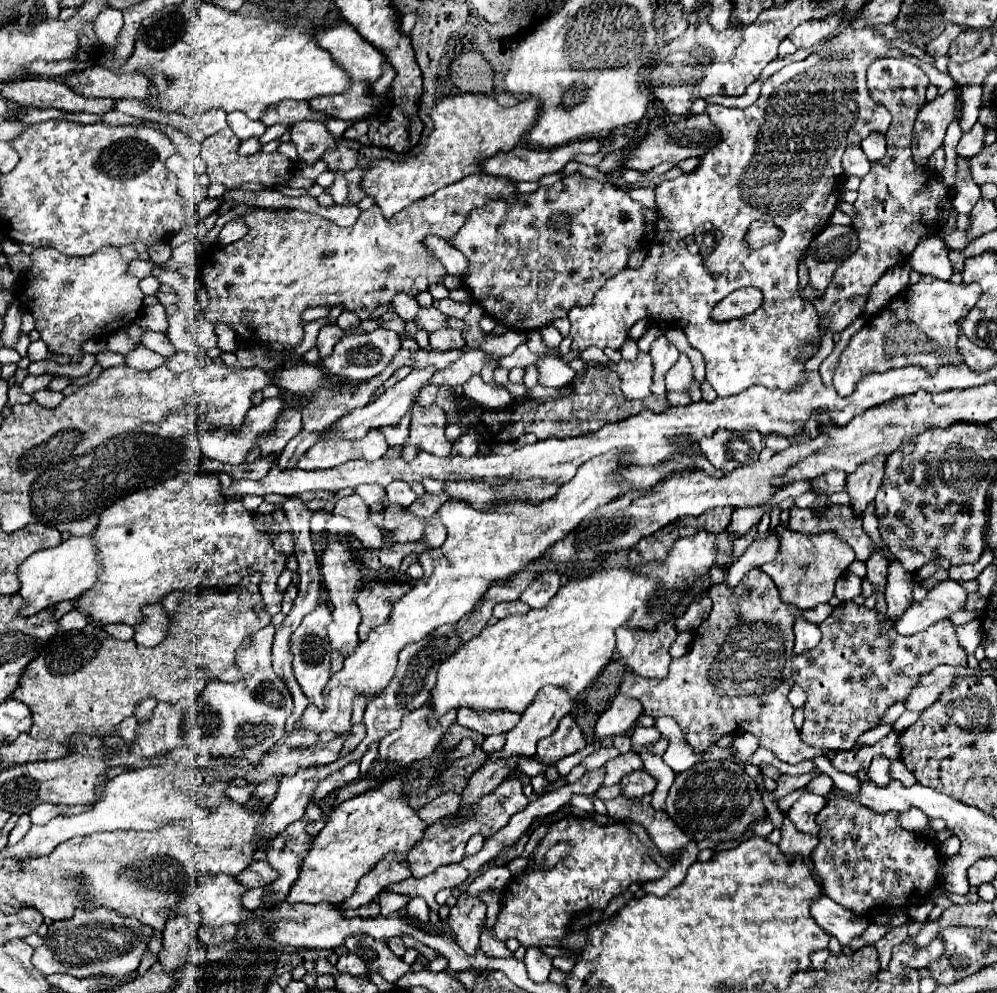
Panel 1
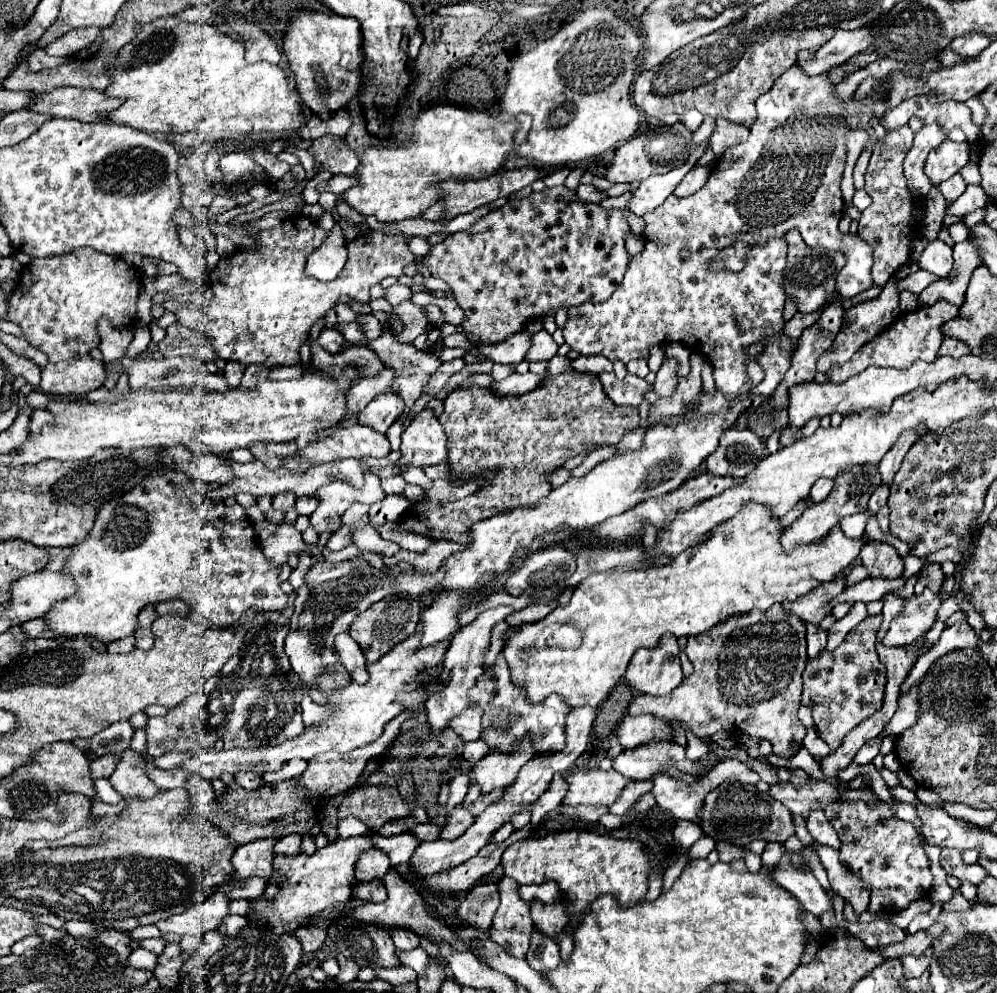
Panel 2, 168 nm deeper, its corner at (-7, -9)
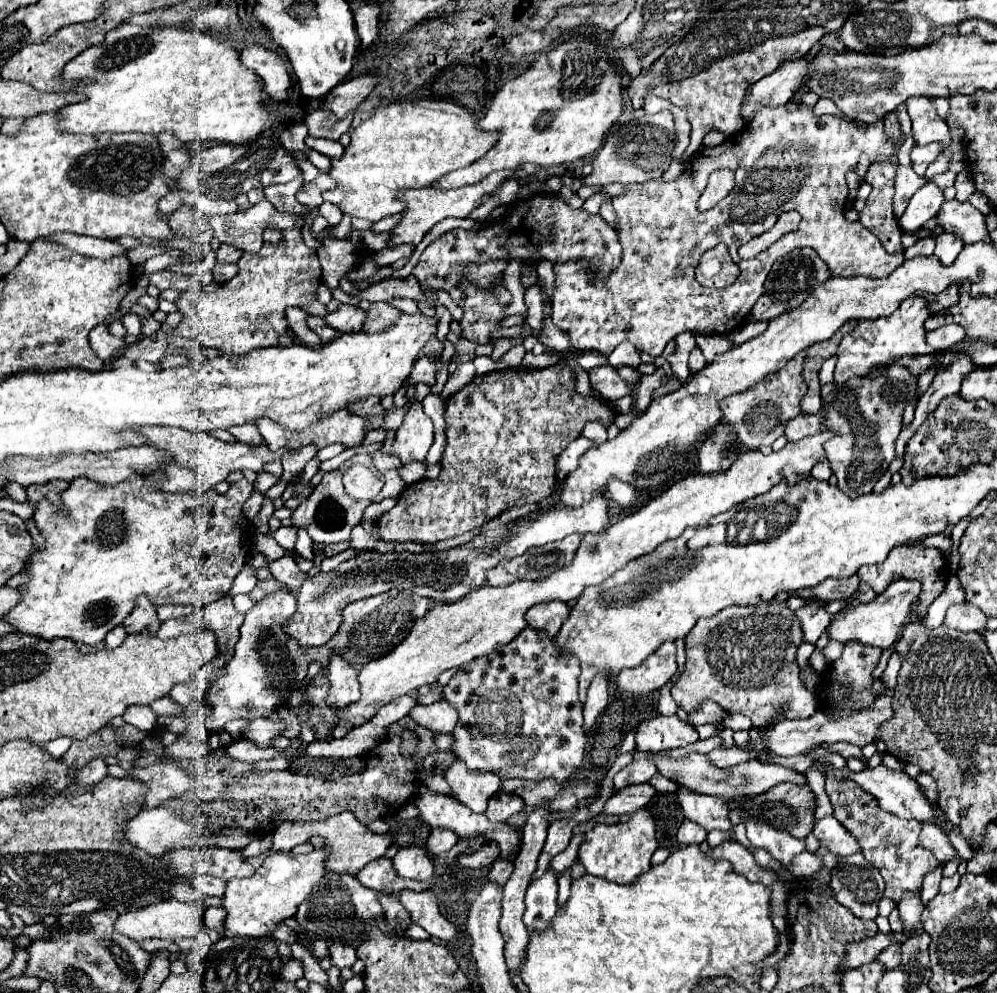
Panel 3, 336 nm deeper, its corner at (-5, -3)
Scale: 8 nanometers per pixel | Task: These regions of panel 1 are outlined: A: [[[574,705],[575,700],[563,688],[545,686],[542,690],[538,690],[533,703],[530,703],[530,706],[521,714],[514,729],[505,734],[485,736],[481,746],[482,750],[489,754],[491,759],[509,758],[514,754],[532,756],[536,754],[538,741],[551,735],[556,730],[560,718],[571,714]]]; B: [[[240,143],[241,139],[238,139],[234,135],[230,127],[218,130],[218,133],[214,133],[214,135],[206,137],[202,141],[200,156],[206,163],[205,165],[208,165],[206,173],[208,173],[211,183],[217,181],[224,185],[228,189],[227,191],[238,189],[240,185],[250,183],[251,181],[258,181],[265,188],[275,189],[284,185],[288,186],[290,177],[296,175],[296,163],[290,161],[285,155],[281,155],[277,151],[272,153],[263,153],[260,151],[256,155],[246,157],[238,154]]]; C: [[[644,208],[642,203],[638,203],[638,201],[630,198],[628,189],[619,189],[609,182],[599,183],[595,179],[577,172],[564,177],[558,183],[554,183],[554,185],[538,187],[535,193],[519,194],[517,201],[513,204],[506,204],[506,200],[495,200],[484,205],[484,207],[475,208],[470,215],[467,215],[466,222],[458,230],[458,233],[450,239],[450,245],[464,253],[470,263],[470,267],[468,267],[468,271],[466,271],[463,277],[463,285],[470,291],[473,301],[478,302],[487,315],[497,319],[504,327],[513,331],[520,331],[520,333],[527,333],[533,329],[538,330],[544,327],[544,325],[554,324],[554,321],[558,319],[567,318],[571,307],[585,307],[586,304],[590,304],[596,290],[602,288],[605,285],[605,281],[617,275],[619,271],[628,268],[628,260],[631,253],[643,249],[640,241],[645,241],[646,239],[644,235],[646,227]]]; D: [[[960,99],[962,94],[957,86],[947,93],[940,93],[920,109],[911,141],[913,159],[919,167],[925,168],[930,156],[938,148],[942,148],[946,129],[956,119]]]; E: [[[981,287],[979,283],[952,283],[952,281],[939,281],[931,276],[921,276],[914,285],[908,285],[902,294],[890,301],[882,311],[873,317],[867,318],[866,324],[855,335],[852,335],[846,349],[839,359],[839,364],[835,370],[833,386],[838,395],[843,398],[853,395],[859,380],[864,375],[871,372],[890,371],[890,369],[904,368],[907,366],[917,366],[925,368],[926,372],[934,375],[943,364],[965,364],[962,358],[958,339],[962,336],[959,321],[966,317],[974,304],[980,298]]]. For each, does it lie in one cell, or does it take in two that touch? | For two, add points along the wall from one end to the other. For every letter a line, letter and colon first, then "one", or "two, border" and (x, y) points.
A: two, border (505, 734), (505, 742), (502, 748), (496, 752), (488, 753)
B: one
C: one
D: one
E: one

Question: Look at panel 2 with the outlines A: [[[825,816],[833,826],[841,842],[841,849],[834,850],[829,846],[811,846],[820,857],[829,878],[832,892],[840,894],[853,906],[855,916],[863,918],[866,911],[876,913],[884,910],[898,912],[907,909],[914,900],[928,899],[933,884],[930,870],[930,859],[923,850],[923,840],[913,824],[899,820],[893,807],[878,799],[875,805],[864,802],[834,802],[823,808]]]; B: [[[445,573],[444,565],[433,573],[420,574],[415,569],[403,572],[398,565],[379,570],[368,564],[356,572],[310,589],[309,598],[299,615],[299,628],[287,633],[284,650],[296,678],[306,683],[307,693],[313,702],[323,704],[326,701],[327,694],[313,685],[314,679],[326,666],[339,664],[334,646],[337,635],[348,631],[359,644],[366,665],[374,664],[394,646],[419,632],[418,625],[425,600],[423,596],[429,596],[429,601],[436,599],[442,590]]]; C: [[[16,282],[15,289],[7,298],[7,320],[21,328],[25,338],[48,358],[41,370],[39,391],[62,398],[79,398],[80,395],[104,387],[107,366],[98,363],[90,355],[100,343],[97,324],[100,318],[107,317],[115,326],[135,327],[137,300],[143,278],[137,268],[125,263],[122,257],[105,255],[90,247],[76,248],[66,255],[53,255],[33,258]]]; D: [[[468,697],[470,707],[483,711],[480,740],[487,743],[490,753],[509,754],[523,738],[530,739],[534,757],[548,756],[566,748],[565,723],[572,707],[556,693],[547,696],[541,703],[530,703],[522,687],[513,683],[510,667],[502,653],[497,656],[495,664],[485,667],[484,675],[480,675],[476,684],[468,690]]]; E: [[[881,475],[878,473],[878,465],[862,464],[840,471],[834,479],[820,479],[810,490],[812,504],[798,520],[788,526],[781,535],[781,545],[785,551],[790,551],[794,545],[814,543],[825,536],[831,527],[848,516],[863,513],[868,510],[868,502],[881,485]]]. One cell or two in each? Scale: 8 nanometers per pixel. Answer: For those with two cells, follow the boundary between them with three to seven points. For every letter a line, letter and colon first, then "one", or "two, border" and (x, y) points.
A: two, border (838, 850), (839, 859), (869, 886), (868, 910)
B: two, border (422, 600), (407, 594), (386, 595), (361, 611), (352, 620), (348, 631)
C: one
D: one
E: two, border (834, 479), (828, 496), (820, 502), (812, 504)

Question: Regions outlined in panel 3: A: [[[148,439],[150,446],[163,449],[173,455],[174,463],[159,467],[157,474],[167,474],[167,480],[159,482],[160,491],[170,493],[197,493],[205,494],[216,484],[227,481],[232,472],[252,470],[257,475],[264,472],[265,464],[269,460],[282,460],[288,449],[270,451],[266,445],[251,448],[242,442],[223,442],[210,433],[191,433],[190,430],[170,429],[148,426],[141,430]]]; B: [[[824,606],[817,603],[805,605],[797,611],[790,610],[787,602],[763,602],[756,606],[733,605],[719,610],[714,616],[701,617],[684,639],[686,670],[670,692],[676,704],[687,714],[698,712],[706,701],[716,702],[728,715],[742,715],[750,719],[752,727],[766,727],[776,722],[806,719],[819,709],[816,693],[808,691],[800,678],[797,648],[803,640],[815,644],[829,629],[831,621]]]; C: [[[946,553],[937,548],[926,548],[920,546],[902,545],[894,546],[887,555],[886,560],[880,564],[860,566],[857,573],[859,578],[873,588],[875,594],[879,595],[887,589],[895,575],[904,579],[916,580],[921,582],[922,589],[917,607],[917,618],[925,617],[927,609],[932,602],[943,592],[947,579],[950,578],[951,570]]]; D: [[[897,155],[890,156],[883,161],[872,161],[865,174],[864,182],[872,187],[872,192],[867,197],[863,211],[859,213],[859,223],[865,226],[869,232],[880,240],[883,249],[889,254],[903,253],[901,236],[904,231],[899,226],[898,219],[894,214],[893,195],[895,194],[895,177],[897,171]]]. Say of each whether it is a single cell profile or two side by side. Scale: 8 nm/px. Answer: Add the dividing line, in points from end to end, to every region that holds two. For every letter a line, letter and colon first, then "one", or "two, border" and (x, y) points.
A: one
B: two, border (795, 612), (794, 614), (800, 623), (804, 639)
C: one
D: one

